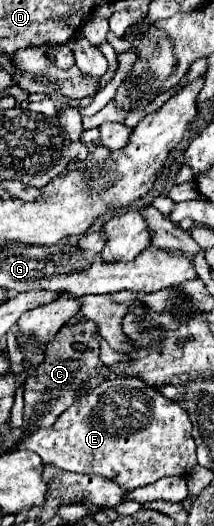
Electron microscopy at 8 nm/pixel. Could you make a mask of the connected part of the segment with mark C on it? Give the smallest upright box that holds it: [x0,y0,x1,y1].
[24,322,104,430]

